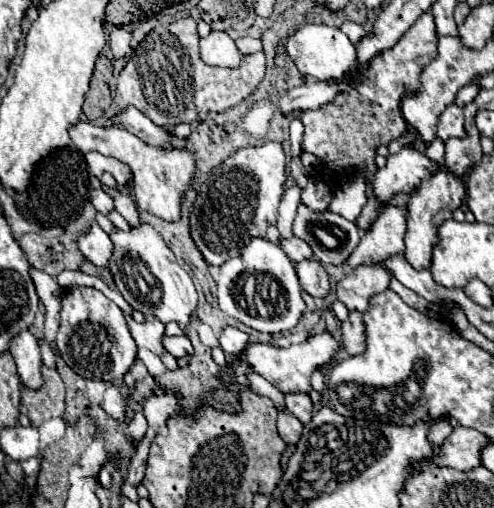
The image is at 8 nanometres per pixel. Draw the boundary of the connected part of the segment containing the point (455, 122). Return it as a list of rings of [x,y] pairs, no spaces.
[[[448,105],[444,109],[444,113],[440,115],[438,121],[438,129],[436,135],[442,139],[450,139],[450,137],[466,137],[466,129],[464,129],[464,111],[458,105]]]

